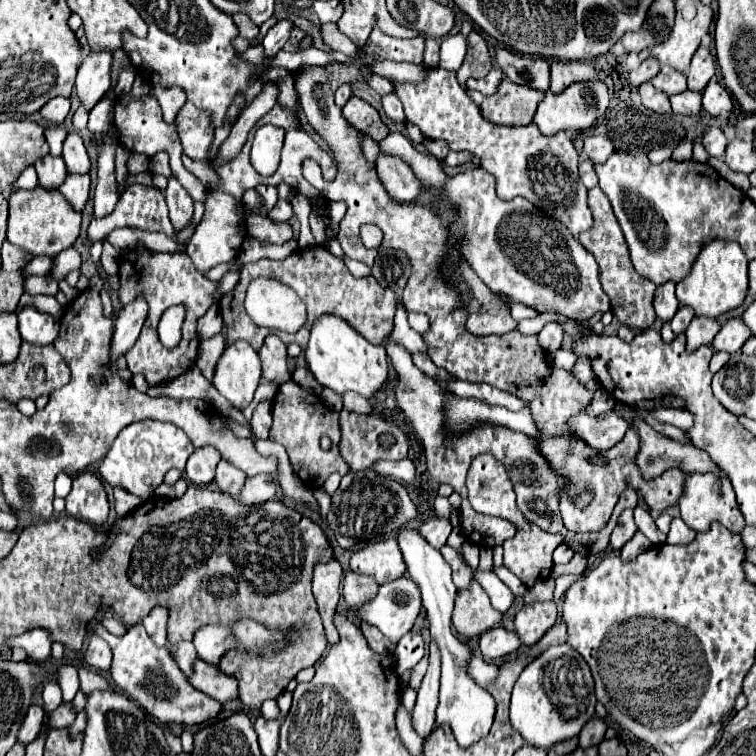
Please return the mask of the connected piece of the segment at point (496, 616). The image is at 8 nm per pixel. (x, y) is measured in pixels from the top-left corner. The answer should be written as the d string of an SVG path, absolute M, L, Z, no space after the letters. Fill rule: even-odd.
M473 580L470 587L457 592L451 622L466 641L478 639L484 631L496 627L502 617L503 614L490 605L488 593L477 581Z

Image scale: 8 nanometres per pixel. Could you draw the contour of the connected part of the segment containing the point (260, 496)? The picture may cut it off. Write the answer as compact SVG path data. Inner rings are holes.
M262 473L246 479L238 501L242 505L262 505L274 497L276 497L276 479L268 473Z

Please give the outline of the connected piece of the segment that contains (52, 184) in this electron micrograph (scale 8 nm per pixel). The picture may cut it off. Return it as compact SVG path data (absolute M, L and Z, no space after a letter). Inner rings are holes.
M46 155L46 157L38 159L34 163L34 169L38 173L38 183L42 187L50 187L50 189L58 189L64 183L64 177L68 175L64 159L62 157L52 157L52 155Z

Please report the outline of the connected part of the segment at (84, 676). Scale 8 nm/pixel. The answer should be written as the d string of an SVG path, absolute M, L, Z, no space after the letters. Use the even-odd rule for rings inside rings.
M80 667L78 675L82 681L82 691L86 691L86 693L90 693L92 689L112 689L102 675L98 675L96 671L92 671L88 667Z

